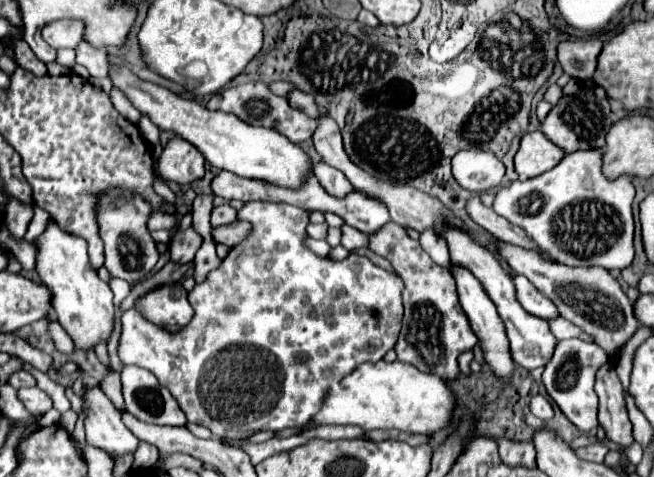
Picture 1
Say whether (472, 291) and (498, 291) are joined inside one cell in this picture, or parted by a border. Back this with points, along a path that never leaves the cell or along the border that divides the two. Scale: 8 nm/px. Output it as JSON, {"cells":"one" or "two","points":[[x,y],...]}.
{"cells":"two","points":[[470,272],[481,282],[488,297],[497,307],[497,311]]}

